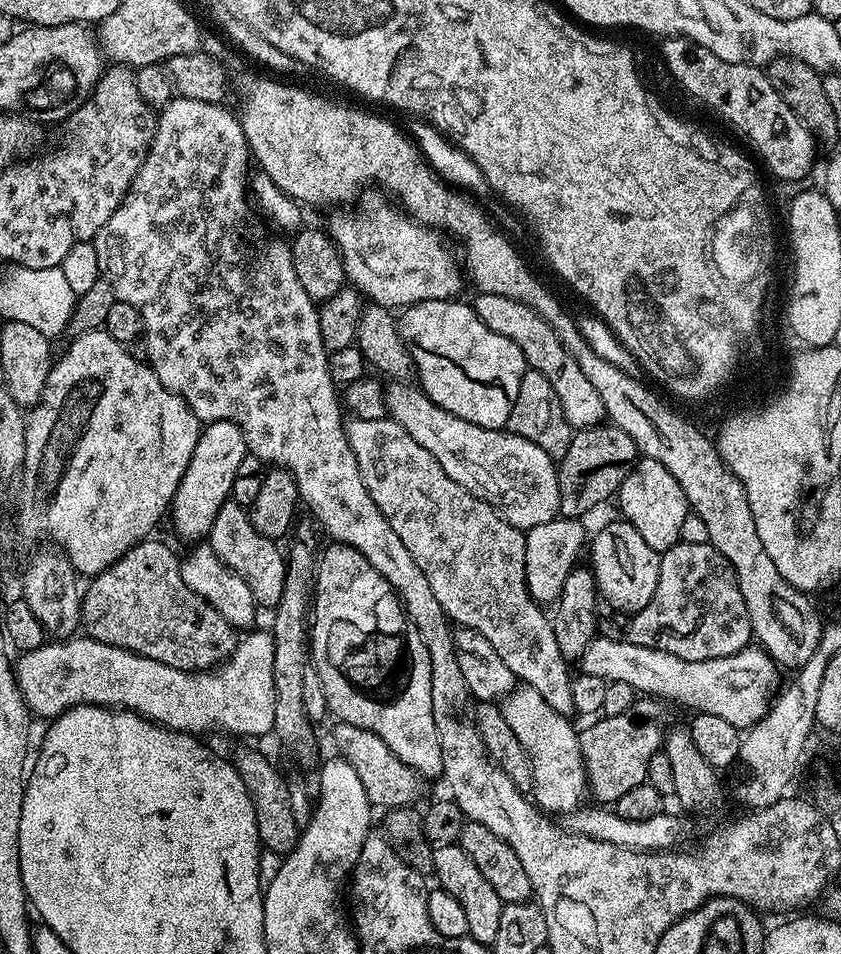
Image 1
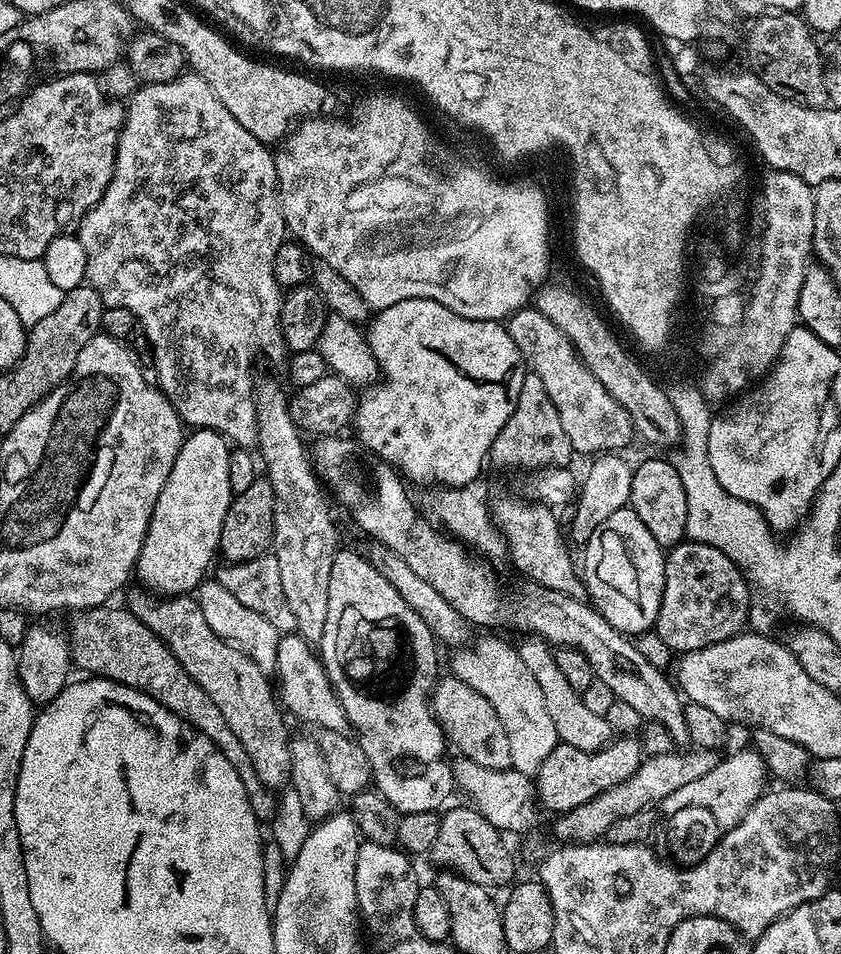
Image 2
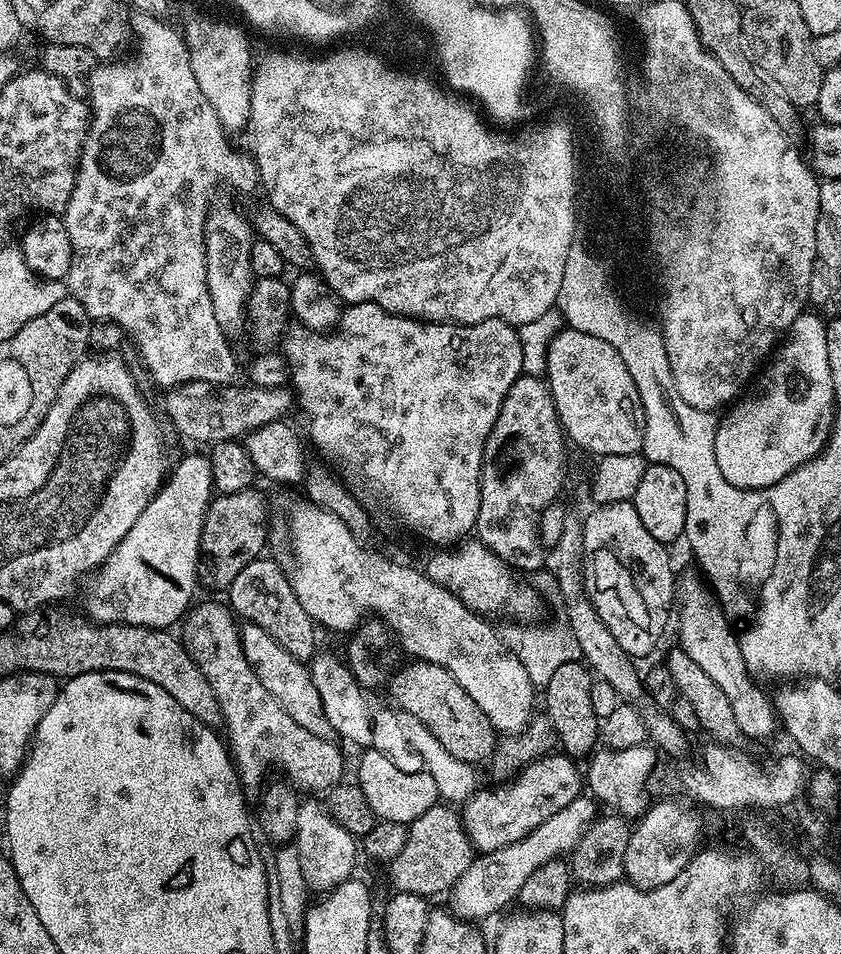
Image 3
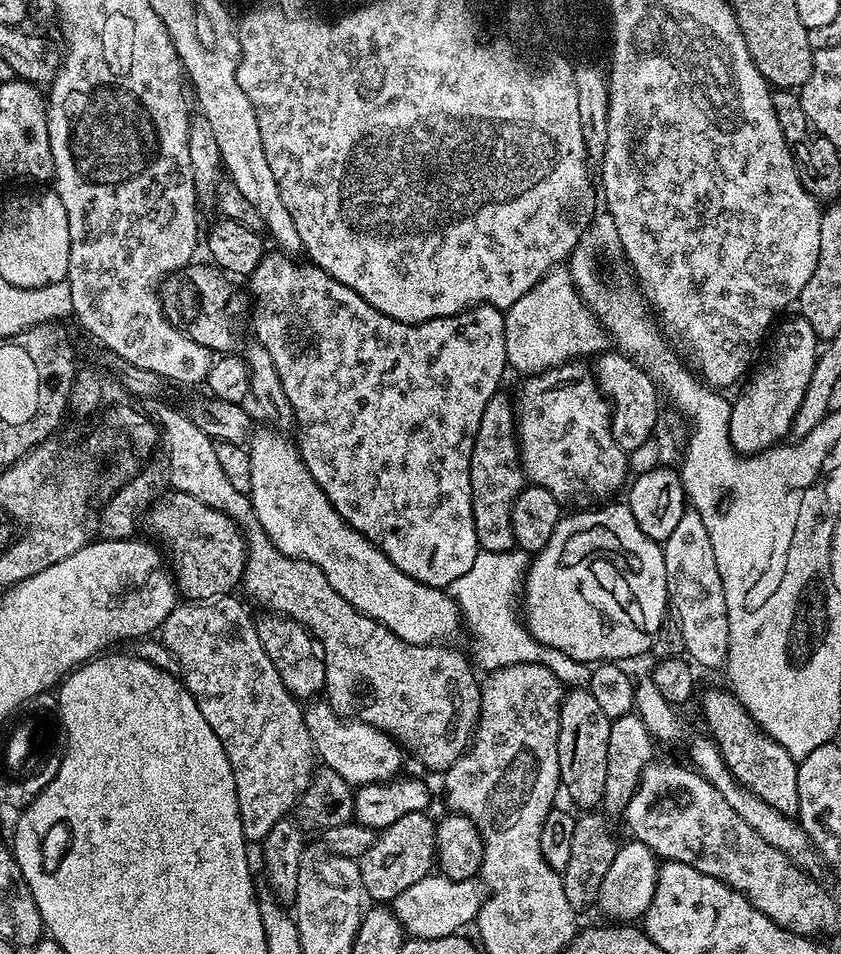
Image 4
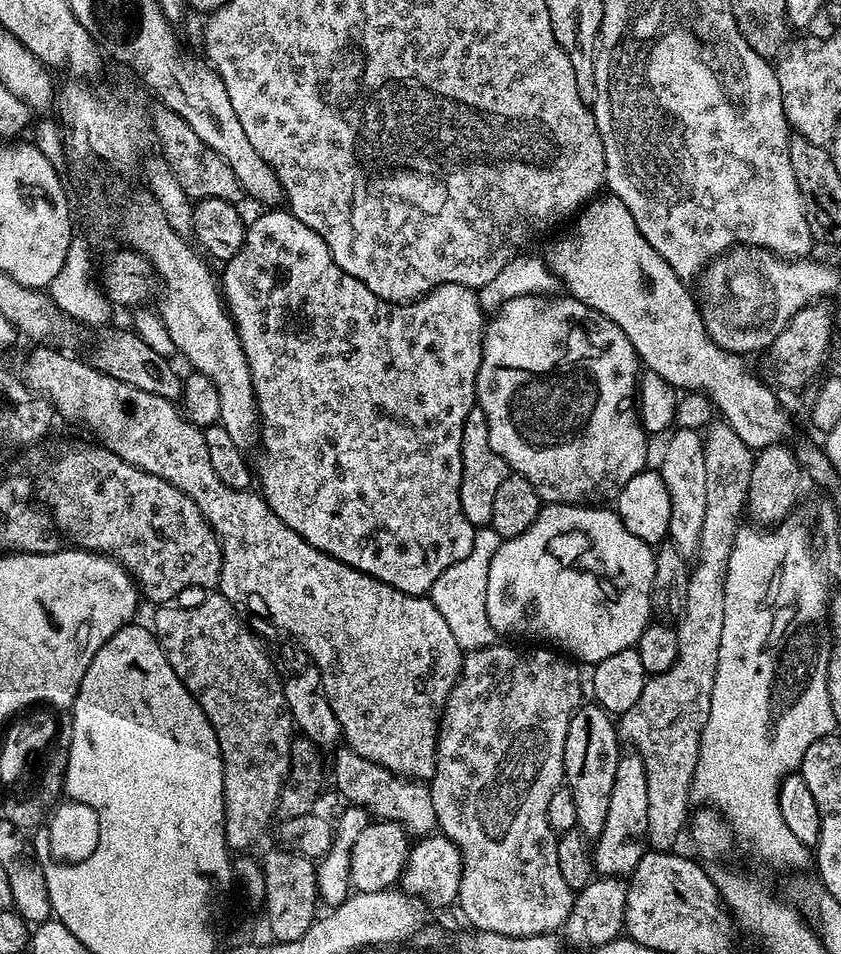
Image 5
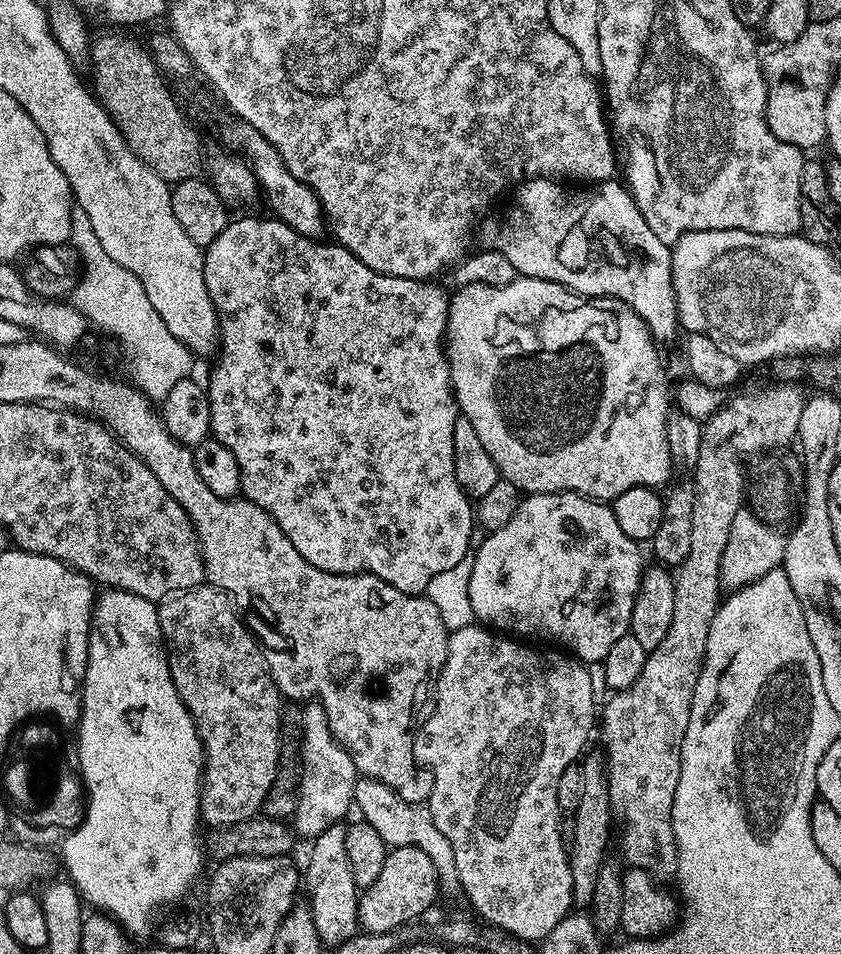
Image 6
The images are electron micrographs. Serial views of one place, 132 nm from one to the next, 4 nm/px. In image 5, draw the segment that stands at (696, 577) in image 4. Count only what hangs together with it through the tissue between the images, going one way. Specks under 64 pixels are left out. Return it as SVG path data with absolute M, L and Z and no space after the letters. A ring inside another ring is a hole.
M675 429L676 436L669 435L664 444L664 457L658 471L670 490L670 526L668 540L681 555L692 558L700 550L702 522L706 519L706 454L704 437L694 429Z

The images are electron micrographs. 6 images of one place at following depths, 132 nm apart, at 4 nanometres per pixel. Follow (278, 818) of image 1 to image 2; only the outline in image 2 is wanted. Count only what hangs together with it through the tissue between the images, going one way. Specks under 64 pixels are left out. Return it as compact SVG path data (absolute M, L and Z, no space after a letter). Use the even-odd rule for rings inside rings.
M101 606L75 613L72 625L66 628L72 663L81 673L96 678L113 680L131 688L145 692L150 698L166 706L176 716L193 725L226 755L227 762L238 772L242 786L246 788L248 801L257 820L271 821L276 815L277 797L271 789L266 789L243 749L242 742L234 730L226 723L226 718L210 696L182 669L182 664L160 638L136 617L127 607L112 608Z

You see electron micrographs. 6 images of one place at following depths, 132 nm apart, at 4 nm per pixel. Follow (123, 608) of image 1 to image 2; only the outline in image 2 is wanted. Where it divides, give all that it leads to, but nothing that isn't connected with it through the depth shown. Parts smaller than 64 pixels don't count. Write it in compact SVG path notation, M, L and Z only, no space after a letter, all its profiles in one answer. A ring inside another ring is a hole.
M143 595L133 598L130 611L143 624L150 626L154 634L158 634L158 638L170 648L174 657L178 658L186 674L222 710L227 725L242 742L255 773L266 789L283 789L292 779L290 733L288 724L284 721L285 713L274 699L273 687L271 690L268 686L269 677L262 670L258 670L256 663L245 652L218 638L218 634L210 630L206 617L202 615L200 603L191 595L170 596L161 599L161 604L155 604L151 595Z

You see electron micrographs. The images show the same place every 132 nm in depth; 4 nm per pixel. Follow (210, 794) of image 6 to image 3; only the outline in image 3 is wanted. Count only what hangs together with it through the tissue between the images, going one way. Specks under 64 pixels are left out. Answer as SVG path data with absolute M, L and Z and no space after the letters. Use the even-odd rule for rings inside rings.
M208 600L199 604L183 617L182 641L205 675L206 682L210 682L210 689L221 707L222 728L228 731L226 747L232 763L236 765L241 788L259 789L269 779L268 771L272 767L288 772L284 773L287 779L297 789L305 788L308 794L324 794L341 783L345 779L344 756L339 746L331 744L333 741L329 737L315 736L310 734L310 730L298 726L298 722L282 710L278 698L262 686L258 674L250 662L246 662L240 641L241 625L236 613L224 602L215 604Z

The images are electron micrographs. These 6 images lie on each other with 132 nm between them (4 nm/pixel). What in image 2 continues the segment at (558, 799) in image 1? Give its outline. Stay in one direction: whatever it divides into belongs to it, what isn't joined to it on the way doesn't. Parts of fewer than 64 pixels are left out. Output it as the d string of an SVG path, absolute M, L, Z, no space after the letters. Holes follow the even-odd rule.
M484 634L484 637L481 638L480 652L453 651L450 672L462 682L466 682L466 686L470 686L470 690L478 690L478 694L482 694L482 698L486 698L486 702L490 702L490 706L494 706L494 714L498 714L498 722L502 722L502 726L506 726L506 738L510 738L512 767L518 769L522 774L535 777L540 767L546 762L546 758L550 758L550 754L556 749L558 741L554 721L551 720L550 713L546 710L546 698L542 698L542 686L538 686L538 682L534 679L534 674L530 674L526 662L522 662L519 647L511 648L506 641L499 640L498 637L492 635L496 634Z

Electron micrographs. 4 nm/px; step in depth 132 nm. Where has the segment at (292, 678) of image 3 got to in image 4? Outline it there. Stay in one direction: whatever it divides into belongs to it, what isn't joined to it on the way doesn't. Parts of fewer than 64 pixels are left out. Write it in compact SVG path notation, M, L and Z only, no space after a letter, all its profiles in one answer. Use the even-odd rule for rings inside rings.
M312 702L304 708L306 730L310 730L312 748L323 767L334 770L347 784L381 784L401 775L405 753L401 745L386 732L347 716L340 716L327 702Z

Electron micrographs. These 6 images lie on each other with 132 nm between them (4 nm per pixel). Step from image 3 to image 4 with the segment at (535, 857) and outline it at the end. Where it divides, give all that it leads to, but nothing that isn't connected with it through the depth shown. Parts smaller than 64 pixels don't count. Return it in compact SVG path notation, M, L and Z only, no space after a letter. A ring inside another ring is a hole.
M430 874L422 882L406 886L402 894L390 901L390 907L409 937L446 938L463 933L464 927L475 921L485 895L486 889L479 879L451 880L442 874Z

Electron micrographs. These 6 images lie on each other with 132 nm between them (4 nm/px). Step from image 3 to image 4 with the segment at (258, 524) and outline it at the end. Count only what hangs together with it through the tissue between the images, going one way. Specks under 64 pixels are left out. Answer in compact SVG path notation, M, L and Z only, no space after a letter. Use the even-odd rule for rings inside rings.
M168 490L148 505L142 516L142 524L143 527L148 527L149 537L157 536L152 538L158 541L159 547L166 553L173 581L181 597L189 601L214 600L218 596L229 595L233 591L232 587L235 584L237 587L243 581L248 542L240 527L226 514L222 514L222 510L214 510L214 506L198 502L198 498L190 498L188 492Z

